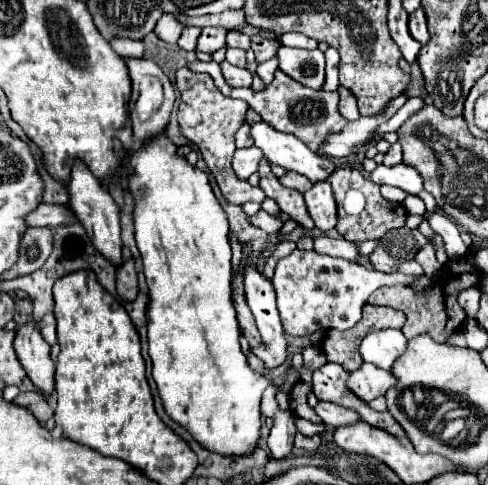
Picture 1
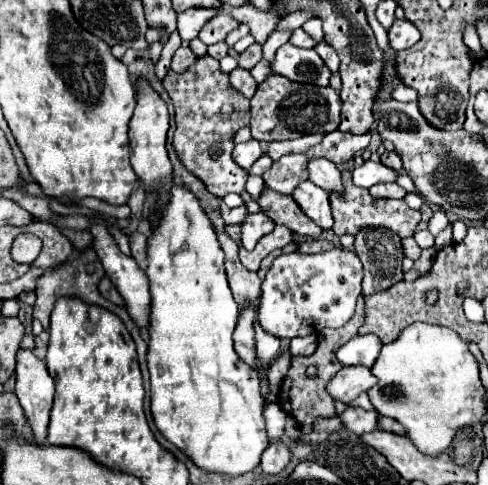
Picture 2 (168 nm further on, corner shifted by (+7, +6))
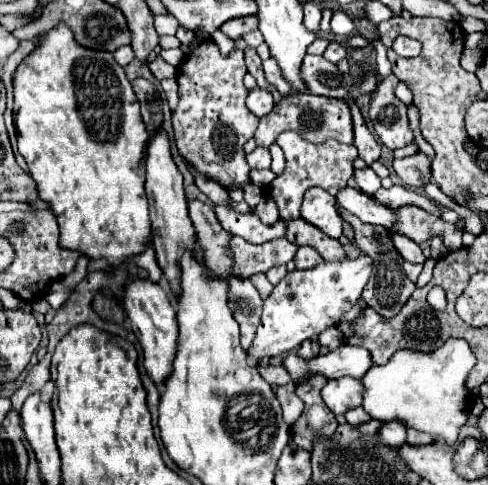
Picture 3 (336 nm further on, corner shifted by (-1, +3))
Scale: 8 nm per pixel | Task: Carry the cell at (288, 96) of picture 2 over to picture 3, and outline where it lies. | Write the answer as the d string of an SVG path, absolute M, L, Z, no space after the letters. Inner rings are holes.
M290 92L280 98L280 102L274 104L272 112L268 116L260 118L260 126L254 134L254 140L258 146L270 146L276 142L276 138L286 132L298 132L302 134L304 140L320 144L330 138L350 144L352 142L352 118L350 118L350 108L342 98L326 98L326 96L316 96L310 92Z

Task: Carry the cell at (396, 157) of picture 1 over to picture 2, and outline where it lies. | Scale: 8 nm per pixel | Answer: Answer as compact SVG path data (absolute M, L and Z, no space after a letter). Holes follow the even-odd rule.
M386 151L382 157L380 157L380 161L388 167L388 169L394 169L394 171L402 171L402 159L400 159L400 155L398 153L392 153L392 151Z

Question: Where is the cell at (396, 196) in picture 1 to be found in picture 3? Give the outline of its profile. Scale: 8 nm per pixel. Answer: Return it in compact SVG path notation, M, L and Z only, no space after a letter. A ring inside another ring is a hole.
M392 186L390 190L380 188L380 190L374 194L374 198L376 198L380 204L388 206L388 208L400 208L400 206L412 204L412 206L420 206L420 208L424 208L424 210L428 210L428 212L432 212L432 214L438 216L438 206L436 206L430 198L422 196L420 192L416 192L416 190L412 190L412 188L404 188L404 186Z

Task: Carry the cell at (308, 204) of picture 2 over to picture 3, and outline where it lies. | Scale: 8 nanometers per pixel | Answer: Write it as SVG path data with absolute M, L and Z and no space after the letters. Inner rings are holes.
M308 188L302 204L302 218L332 238L342 236L342 218L332 194L322 188Z

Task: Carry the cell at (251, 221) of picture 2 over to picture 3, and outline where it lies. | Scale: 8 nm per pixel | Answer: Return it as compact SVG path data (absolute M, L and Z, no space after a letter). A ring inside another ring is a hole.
M216 206L214 212L224 230L228 230L234 236L242 236L244 240L248 240L252 244L264 244L268 240L282 238L286 234L282 220L278 220L272 226L266 226L256 214L238 214L224 206Z

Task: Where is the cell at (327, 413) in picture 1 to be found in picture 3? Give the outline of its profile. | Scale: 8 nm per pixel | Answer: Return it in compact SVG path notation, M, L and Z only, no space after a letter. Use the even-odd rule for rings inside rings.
M382 422L378 430L378 440L386 446L400 446L406 442L406 428L400 422Z

